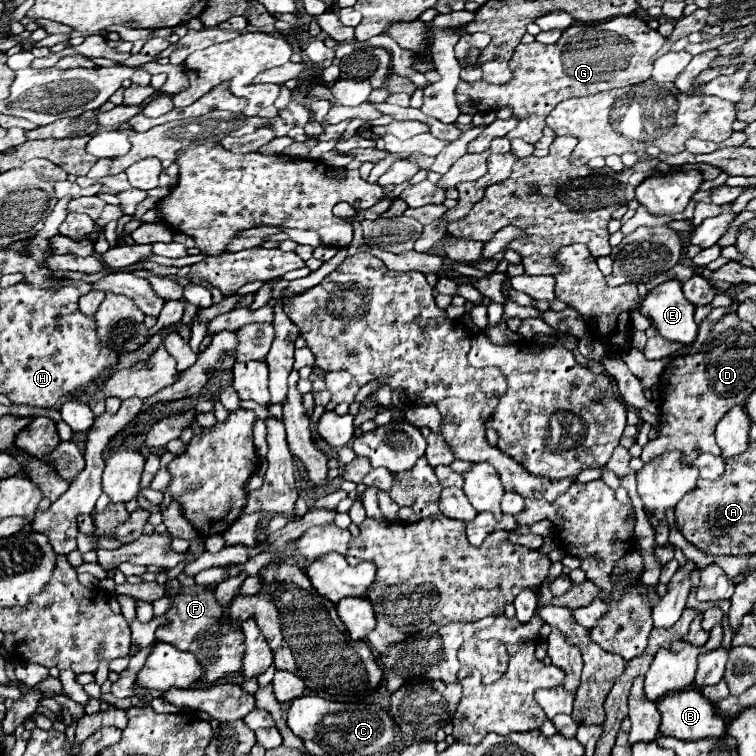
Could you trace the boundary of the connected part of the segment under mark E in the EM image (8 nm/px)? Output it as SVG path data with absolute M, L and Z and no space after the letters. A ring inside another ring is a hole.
M668 279L648 291L640 305L640 313L650 317L652 327L660 337L678 343L692 343L696 339L694 305L682 293L682 281Z

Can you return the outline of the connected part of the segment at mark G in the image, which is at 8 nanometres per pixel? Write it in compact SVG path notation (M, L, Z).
M616 17L604 23L574 23L562 37L552 43L520 43L510 59L512 79L504 85L494 85L486 81L466 83L460 81L456 87L456 95L466 95L478 107L480 113L498 111L502 107L510 107L514 117L518 119L516 129L512 129L508 139L524 139L530 145L536 145L542 137L542 129L546 127L546 117L550 111L564 99L596 95L602 91L610 91L616 87L628 87L650 79L652 61L650 57L662 49L666 39L650 29L638 17Z

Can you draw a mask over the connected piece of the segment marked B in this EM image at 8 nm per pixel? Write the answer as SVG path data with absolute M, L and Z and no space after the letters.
M684 689L684 691L668 693L656 705L658 705L658 711L662 713L662 725L660 725L658 735L676 737L682 741L698 741L706 737L722 739L726 735L724 717L716 711L716 707L706 697L702 697L698 689Z

